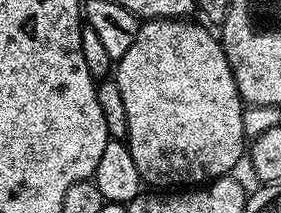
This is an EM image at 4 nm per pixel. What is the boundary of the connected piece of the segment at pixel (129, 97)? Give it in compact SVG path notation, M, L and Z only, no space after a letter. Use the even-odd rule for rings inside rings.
M149 18L141 21L138 28L138 36L134 36L134 44L126 56L118 59L114 66L114 80L118 84L118 92L122 92L122 104L126 104L126 124L128 125L128 137L126 139L130 148L130 156L134 156L134 164L138 164L141 183L150 185L152 188L188 188L193 184L207 184L215 178L231 175L234 168L240 162L240 157L246 154L246 135L243 128L243 114L246 103L241 98L234 72L226 60L226 52L220 44L220 39L215 33L207 30L207 25L199 26L193 20L183 18Z

